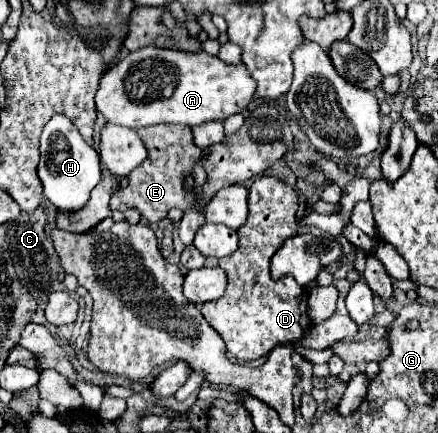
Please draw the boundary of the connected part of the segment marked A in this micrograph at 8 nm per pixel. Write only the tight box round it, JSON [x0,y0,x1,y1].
[96,47,256,129]

